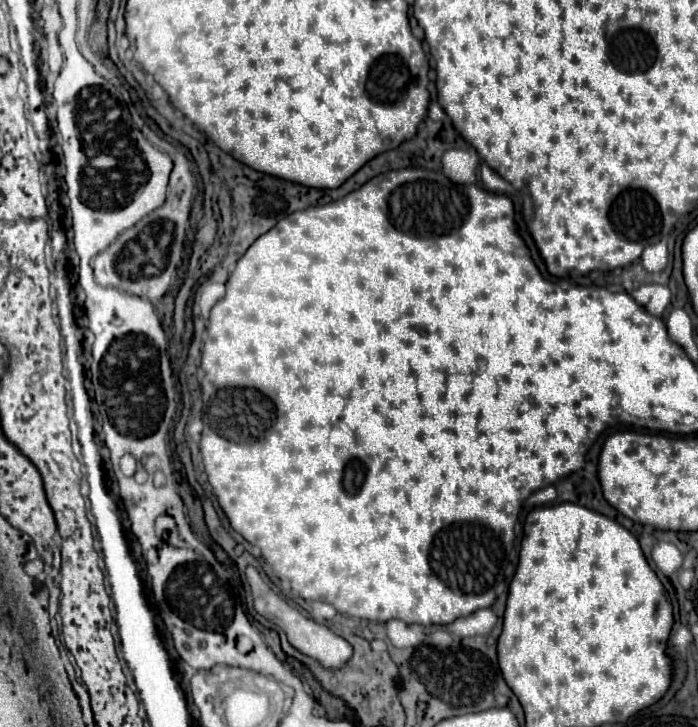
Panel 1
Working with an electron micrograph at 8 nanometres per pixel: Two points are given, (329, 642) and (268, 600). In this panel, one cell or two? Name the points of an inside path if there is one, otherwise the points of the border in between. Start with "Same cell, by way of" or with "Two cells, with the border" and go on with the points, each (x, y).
Same cell, by way of (297, 628)

